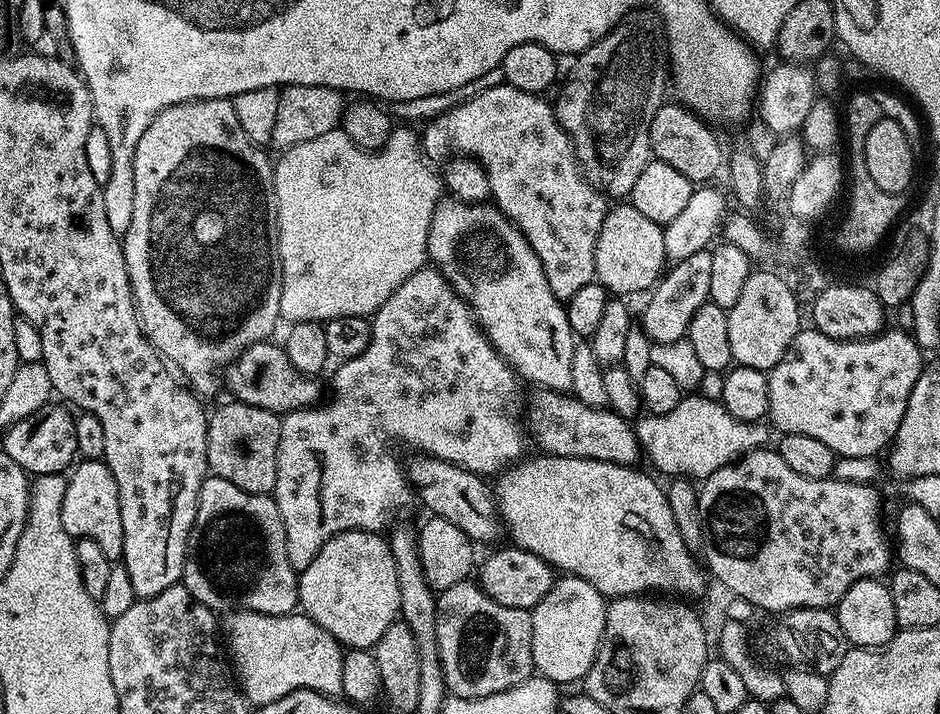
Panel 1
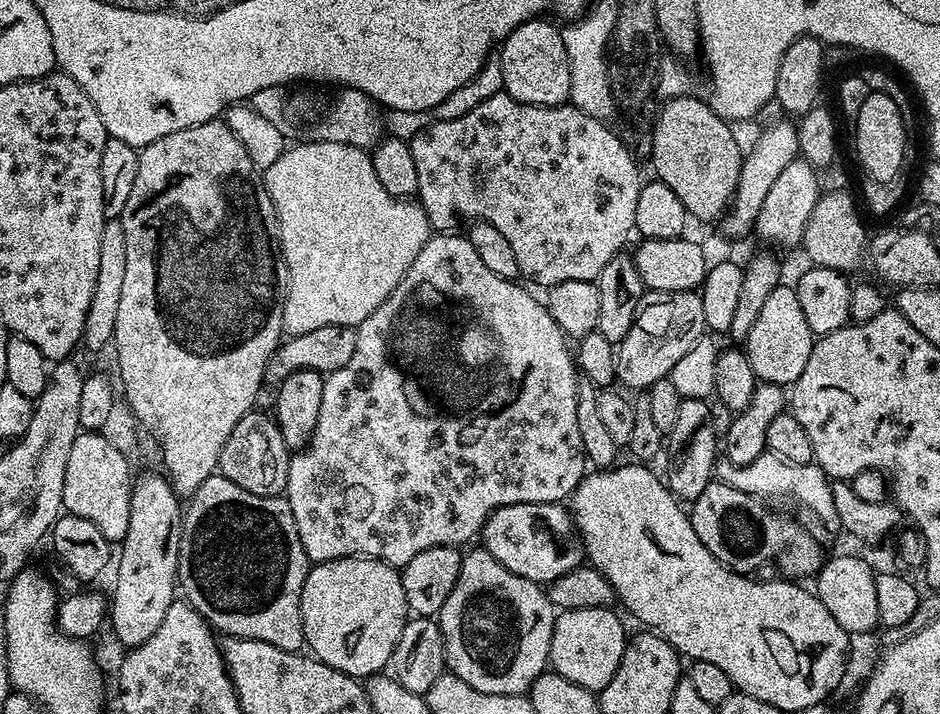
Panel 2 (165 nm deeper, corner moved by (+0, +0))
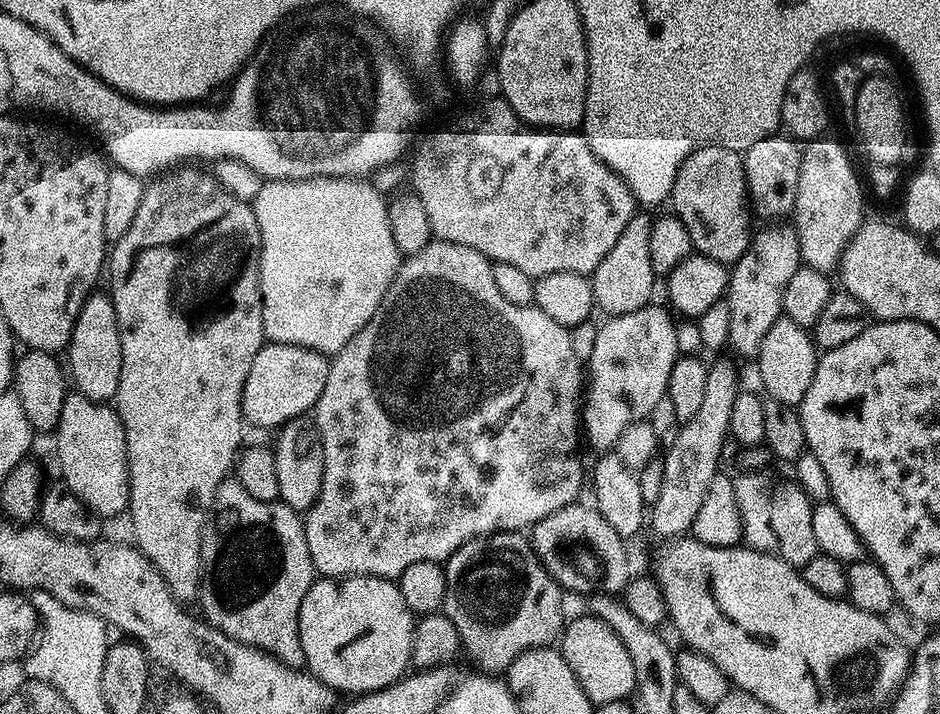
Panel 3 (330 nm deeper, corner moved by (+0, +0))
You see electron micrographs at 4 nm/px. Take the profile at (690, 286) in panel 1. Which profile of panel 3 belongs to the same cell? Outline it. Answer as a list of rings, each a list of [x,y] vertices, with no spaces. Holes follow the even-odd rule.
[[[655,306],[639,308],[630,314],[605,319],[603,321],[605,324],[601,323],[598,327],[594,354],[590,354],[586,362],[586,395],[582,400],[582,432],[587,443],[589,440],[597,448],[595,450],[597,453],[603,454],[615,449],[622,430],[626,430],[626,426],[634,422],[647,420],[654,406],[668,391],[670,370],[678,358],[677,321],[672,320],[673,313],[667,307],[664,308]]]

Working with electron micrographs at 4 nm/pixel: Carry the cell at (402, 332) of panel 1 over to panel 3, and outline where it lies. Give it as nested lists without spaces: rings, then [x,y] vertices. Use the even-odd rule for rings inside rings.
[[[433,239],[432,243],[426,246],[426,250],[418,250],[418,254],[407,257],[401,263],[400,269],[396,272],[394,282],[382,298],[374,318],[346,342],[346,346],[340,352],[331,357],[328,365],[328,377],[326,386],[322,386],[322,394],[318,398],[314,409],[314,419],[316,428],[322,438],[324,447],[324,473],[322,474],[322,490],[320,497],[308,509],[303,517],[304,529],[306,530],[306,546],[310,546],[310,558],[312,567],[321,577],[343,578],[346,576],[380,576],[383,580],[396,580],[402,574],[402,570],[414,566],[414,562],[446,562],[452,555],[463,546],[479,536],[491,536],[493,532],[518,532],[528,530],[540,520],[546,518],[555,511],[562,510],[568,504],[575,504],[581,499],[580,487],[586,484],[586,464],[580,461],[580,440],[582,444],[582,362],[574,358],[574,350],[570,346],[570,331],[567,328],[558,326],[554,318],[549,318],[547,314],[542,314],[542,310],[532,304],[527,304],[519,308],[506,298],[502,298],[502,293],[498,291],[498,286],[494,283],[493,261],[487,260],[481,252],[474,250],[470,246],[458,246],[454,242]]]

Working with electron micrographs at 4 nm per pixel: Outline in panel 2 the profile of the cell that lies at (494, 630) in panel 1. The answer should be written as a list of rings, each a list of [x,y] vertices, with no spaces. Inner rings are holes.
[[[477,546],[473,552],[465,551],[460,561],[458,582],[454,582],[454,590],[450,590],[450,598],[446,598],[438,617],[442,638],[444,639],[444,663],[447,671],[453,676],[462,678],[462,682],[466,682],[466,686],[470,686],[482,694],[498,694],[499,696],[525,695],[537,678],[549,667],[550,638],[554,638],[554,622],[557,615],[558,609],[552,605],[547,591],[539,583],[528,581],[524,577],[519,577],[518,574],[511,573],[510,570],[498,562],[497,558],[492,557],[483,546]]]

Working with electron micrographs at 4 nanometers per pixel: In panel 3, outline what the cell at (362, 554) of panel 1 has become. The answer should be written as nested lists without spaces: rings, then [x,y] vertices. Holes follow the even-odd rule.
[[[380,576],[313,579],[310,590],[306,590],[306,598],[302,598],[302,610],[298,610],[298,634],[307,671],[337,694],[380,692],[395,684],[412,664],[415,629],[414,614],[406,606],[406,598],[402,598],[399,583]]]

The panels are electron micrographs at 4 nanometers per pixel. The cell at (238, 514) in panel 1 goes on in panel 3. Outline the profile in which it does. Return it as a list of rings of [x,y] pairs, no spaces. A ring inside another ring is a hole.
[[[234,478],[223,480],[216,491],[200,543],[198,605],[203,619],[231,640],[262,650],[291,668],[303,669],[305,663],[298,634],[298,610],[302,610],[302,598],[306,598],[306,590],[310,590],[313,579],[310,546],[306,546],[306,530],[301,513],[280,500],[262,502],[246,494],[246,490],[242,490]]]

